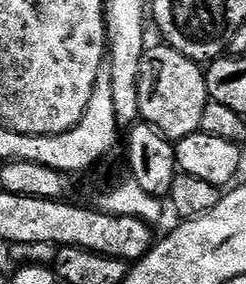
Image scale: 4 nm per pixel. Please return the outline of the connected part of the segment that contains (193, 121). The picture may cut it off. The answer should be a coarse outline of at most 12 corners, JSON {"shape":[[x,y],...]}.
{"shape":[[173,45],[145,48],[140,121],[175,143],[200,132],[206,75]]}

